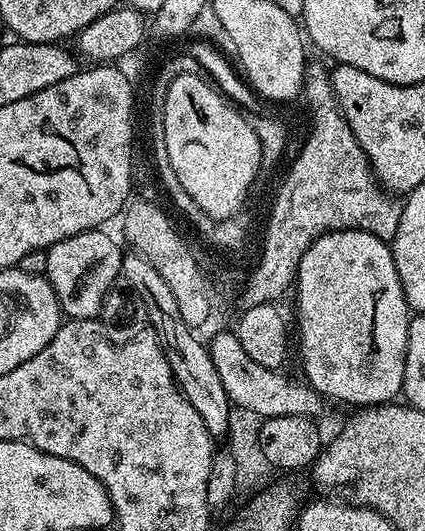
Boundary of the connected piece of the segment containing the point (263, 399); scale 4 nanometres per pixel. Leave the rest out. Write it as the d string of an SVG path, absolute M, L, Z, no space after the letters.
M230 329L215 334L209 341L211 359L217 367L217 376L221 376L221 385L229 396L232 407L248 410L256 414L259 420L265 418L276 418L277 416L318 417L325 408L322 395L316 393L312 387L305 382L282 378L279 370L261 368L254 360L249 360L245 348L241 348L241 340Z

